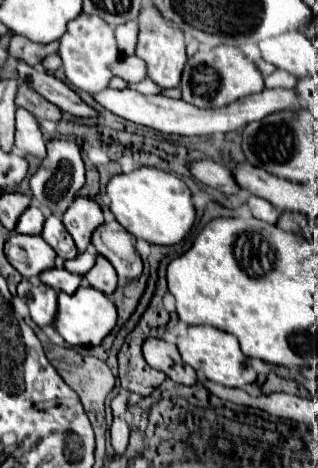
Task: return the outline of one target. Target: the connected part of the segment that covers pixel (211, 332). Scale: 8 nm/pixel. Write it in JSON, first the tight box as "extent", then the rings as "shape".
{"extent":[176,325,256,387],"shape":[[[196,325],[196,327],[188,327],[184,335],[178,337],[176,347],[182,355],[182,359],[192,365],[198,375],[226,385],[226,387],[242,387],[246,383],[254,383],[256,381],[256,371],[250,365],[250,359],[244,357],[244,353],[240,351],[238,339],[216,329],[216,327],[204,327],[204,325]]]}

